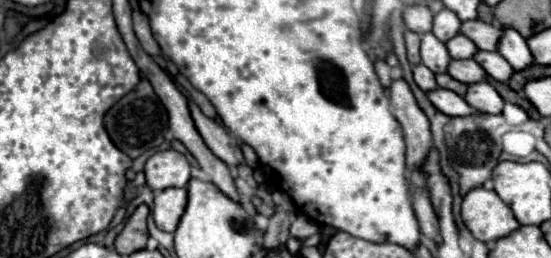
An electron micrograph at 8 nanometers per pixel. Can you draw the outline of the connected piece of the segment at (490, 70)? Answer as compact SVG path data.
M478 51L478 53L474 55L474 61L476 61L478 65L482 65L482 69L484 69L492 79L496 79L496 81L500 81L500 83L508 83L510 77L514 75L512 65L510 65L500 53L496 53L496 51Z

